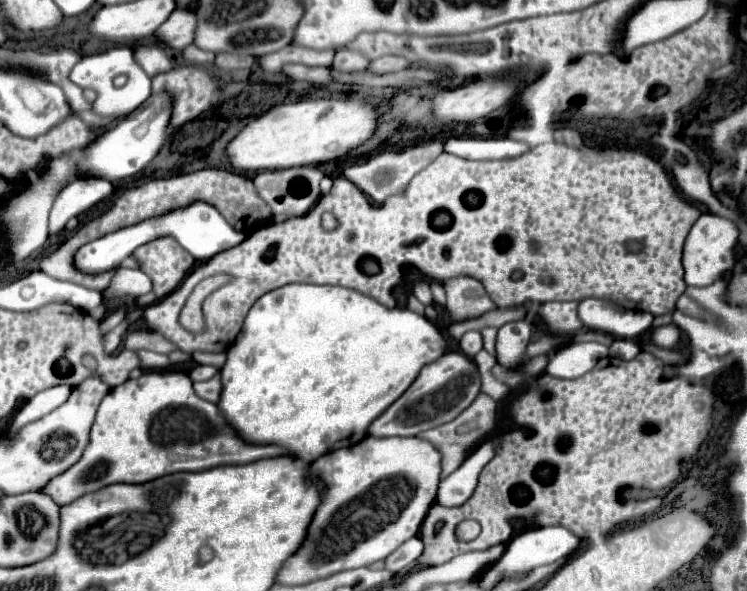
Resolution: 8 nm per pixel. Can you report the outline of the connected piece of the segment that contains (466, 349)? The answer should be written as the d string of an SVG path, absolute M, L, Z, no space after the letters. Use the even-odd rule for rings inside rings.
M466 332L462 338L460 338L460 350L472 358L476 356L480 350L482 350L482 334L480 332Z

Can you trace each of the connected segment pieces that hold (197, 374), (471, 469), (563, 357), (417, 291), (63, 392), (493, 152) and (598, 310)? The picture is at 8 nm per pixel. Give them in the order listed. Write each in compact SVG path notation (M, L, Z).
M194 366L194 368L188 372L188 376L190 376L192 380L208 380L208 378L212 378L216 372L218 372L216 366Z
M484 442L458 470L454 470L448 478L440 482L436 501L446 507L460 506L462 502L466 502L476 488L480 470L488 464L492 456L494 456L492 442Z
M574 342L572 346L564 346L554 356L550 356L546 374L556 378L576 379L592 370L594 364L606 354L606 346L598 342Z
M416 282L414 284L414 296L424 304L424 306L432 306L434 300L432 300L432 292L430 292L430 286L428 282Z
M56 386L56 388L50 388L50 390L42 390L38 392L36 396L32 396L24 406L22 410L18 410L18 414L14 416L14 422L12 422L12 428L10 432L22 428L24 424L28 422L34 422L38 418L42 418L44 414L52 412L54 408L58 408L60 404L64 404L70 396L70 390L72 388L66 388L66 386Z
M450 138L446 152L468 160L502 160L514 158L528 150L524 142L510 138Z
M586 298L580 302L580 320L588 330L594 330L594 332L610 334L614 338L636 338L638 334L642 334L652 326L654 316L648 312L619 310L614 303L608 300Z

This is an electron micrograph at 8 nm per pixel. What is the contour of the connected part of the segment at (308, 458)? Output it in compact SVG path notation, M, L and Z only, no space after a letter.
M286 284L280 286L276 290L266 292L248 312L240 330L240 334L236 336L234 344L228 348L228 354L232 354L232 364L224 364L222 366L222 394L218 400L218 410L220 414L226 418L226 422L230 424L230 428L234 428L238 432L238 436L242 436L242 440L246 440L248 444L274 444L274 446L282 446L286 448L292 456L300 458L302 462L310 464L316 458L320 458L326 452L332 452L336 448L342 446L354 446L358 444L366 434L370 424L394 402L398 400L398 396L402 396L402 392L410 386L410 382L414 382L414 378L418 376L420 368L424 364L430 364L434 360L438 360L446 350L446 340L444 336L438 332L438 328L422 314L410 311L407 308L384 308L382 304L378 304L376 300L372 300L370 296L364 296L356 290L348 290L348 288L340 288L340 286L316 286L316 284Z

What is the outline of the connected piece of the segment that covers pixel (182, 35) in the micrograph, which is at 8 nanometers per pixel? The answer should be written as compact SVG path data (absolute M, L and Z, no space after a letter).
M176 8L170 18L154 32L154 38L174 50L184 50L194 40L194 10Z

